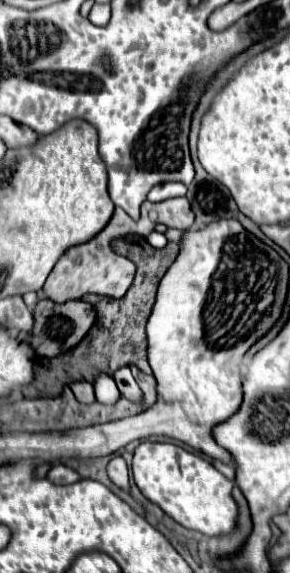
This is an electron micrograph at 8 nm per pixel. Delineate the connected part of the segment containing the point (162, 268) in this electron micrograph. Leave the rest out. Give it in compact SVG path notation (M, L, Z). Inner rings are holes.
M126 235L120 239L112 241L112 249L124 257L130 257L136 263L136 277L132 287L128 289L128 293L122 299L110 299L110 297L102 297L102 295L84 295L84 301L90 301L92 307L96 309L96 325L88 331L86 339L82 339L74 349L60 353L54 359L46 359L46 357L36 357L34 359L34 379L42 379L42 383L46 383L44 387L40 387L40 395L50 395L52 389L56 389L58 385L68 385L70 381L90 381L94 383L94 379L100 373L106 375L114 375L116 369L124 367L124 365L136 365L140 367L144 373L150 373L148 367L148 359L146 359L146 319L150 317L154 299L156 299L156 289L158 283L162 279L162 275L166 273L166 269L170 267L170 263L176 259L178 255L178 243L168 243L164 249L154 249L144 237L140 235Z

